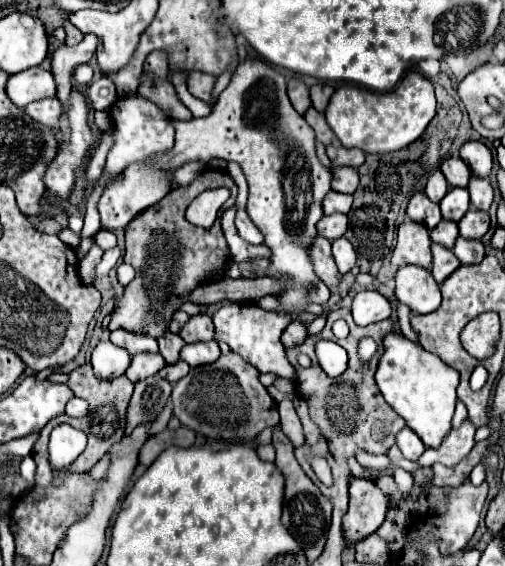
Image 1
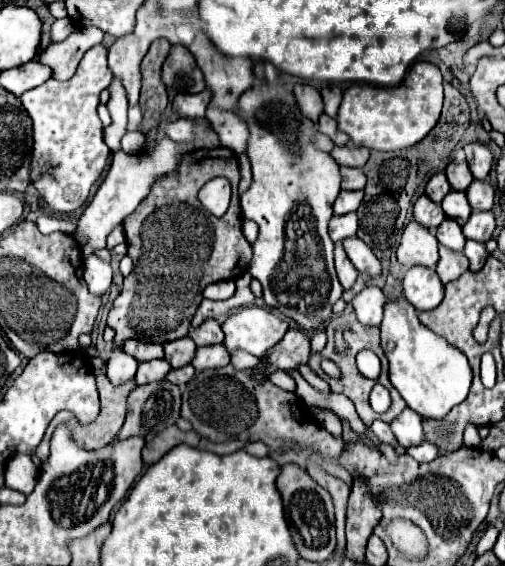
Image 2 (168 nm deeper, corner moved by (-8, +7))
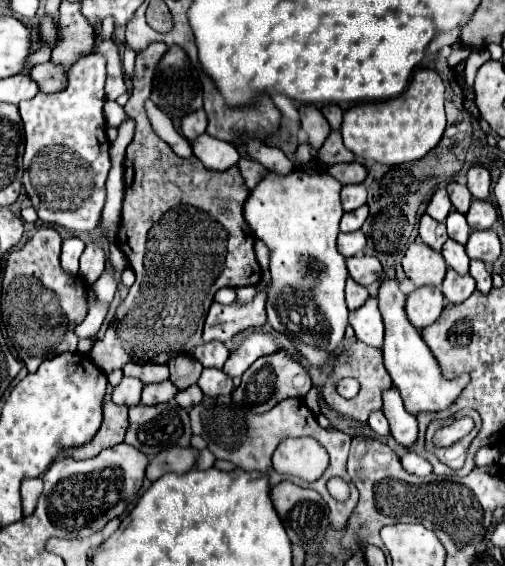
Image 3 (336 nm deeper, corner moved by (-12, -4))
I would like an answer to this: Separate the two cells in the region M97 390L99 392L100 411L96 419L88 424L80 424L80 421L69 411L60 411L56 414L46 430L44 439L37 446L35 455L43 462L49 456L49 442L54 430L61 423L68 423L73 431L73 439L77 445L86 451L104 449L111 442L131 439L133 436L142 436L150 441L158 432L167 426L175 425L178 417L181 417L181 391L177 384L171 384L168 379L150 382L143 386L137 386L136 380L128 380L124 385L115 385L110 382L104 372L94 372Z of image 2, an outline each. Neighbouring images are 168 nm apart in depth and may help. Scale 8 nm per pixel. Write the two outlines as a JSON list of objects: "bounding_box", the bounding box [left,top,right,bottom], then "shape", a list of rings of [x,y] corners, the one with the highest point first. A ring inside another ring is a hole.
[{"bounding_box":[35,372,137,462],"shape":[[[94,372],[95,382],[97,384],[97,390],[99,392],[100,411],[96,419],[88,424],[80,424],[80,421],[69,411],[60,411],[56,414],[50,425],[46,430],[44,439],[40,441],[37,446],[35,455],[43,462],[49,456],[49,442],[54,433],[54,430],[61,423],[68,423],[73,431],[73,439],[75,439],[77,445],[81,446],[86,451],[96,451],[98,449],[104,449],[104,446],[108,446],[111,442],[117,439],[117,435],[122,429],[122,425],[125,422],[127,416],[127,398],[128,395],[137,387],[136,380],[128,380],[124,385],[115,385],[110,382],[110,379],[106,377],[104,372]]]},{"bounding_box":[116,379,181,441],"shape":[[[168,379],[137,386],[128,395],[127,416],[116,440],[123,441],[133,436],[142,436],[150,441],[167,426],[175,425],[178,417],[181,417],[181,391],[179,385],[171,384]]]}]

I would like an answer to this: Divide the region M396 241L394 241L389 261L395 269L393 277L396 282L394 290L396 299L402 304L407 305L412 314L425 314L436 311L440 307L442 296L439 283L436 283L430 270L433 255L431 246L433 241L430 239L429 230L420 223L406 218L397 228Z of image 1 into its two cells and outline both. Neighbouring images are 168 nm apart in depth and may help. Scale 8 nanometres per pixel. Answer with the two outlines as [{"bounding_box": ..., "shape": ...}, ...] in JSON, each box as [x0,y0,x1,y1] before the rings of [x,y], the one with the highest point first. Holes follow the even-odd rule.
[{"bounding_box":[389,218,433,269],"shape":[[[406,218],[397,228],[389,261],[392,259],[394,269],[406,265],[416,265],[430,269],[433,260],[429,230],[420,223]]]},{"bounding_box":[395,265,442,314],"shape":[[[406,265],[395,269],[396,299],[407,305],[412,314],[425,314],[440,307],[442,296],[430,269]]]}]

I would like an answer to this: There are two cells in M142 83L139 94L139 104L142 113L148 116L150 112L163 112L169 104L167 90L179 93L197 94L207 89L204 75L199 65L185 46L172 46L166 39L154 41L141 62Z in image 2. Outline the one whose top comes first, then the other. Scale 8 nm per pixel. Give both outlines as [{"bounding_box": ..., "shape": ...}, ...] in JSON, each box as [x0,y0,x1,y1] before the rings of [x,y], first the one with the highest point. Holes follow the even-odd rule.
[{"bounding_box":[139,39,172,116],"shape":[[[166,39],[154,41],[141,62],[142,83],[139,94],[139,104],[142,113],[148,116],[150,112],[163,112],[169,104],[167,86],[164,85],[162,68],[169,58],[172,45]]]},{"bounding_box":[162,46,207,94],"shape":[[[172,46],[163,64],[162,76],[167,90],[172,92],[197,94],[207,89],[202,70],[185,46]]]}]

